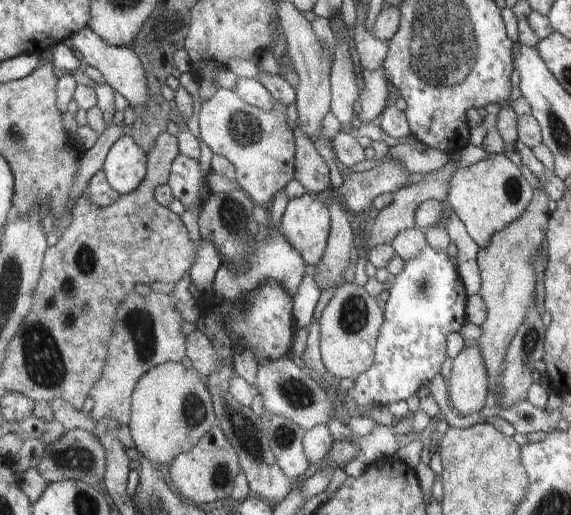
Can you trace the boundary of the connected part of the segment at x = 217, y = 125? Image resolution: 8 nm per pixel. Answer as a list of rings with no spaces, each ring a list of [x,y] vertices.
[[[219,88],[211,99],[201,102],[199,111],[199,137],[214,154],[226,157],[236,169],[235,181],[241,185],[257,205],[264,208],[270,206],[275,193],[285,189],[289,181],[294,179],[295,142],[293,130],[287,125],[287,106],[279,101],[273,103],[273,109],[263,111],[245,102],[233,90]]]

